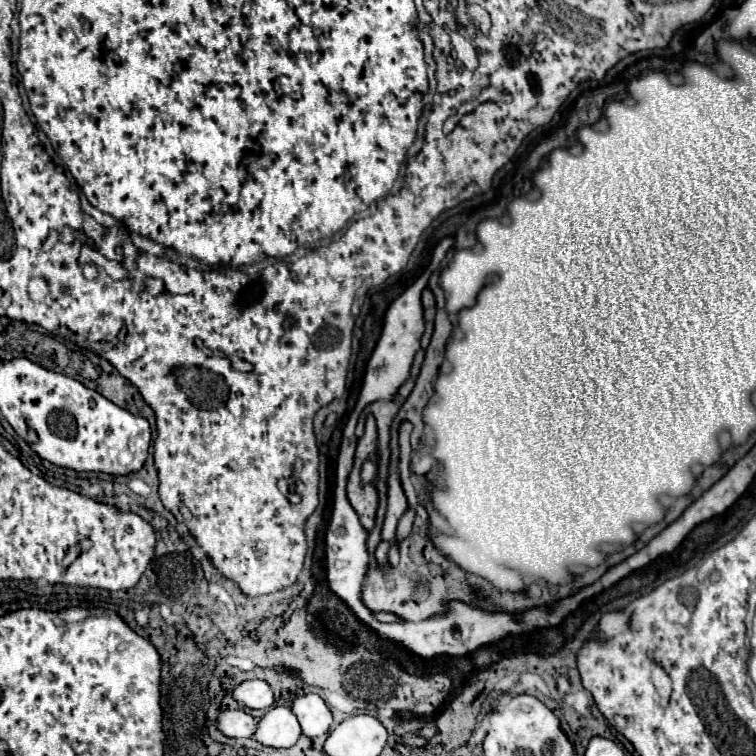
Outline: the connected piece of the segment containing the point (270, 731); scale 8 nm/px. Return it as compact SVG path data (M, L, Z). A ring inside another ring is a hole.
M272 707L256 725L254 737L264 747L286 749L292 747L300 737L300 723L292 717L290 707Z

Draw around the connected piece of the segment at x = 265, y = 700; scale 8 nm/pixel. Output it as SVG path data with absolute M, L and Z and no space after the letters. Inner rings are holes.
M260 679L240 683L234 687L232 697L238 701L238 705L248 709L270 709L274 705L274 693L270 685Z

